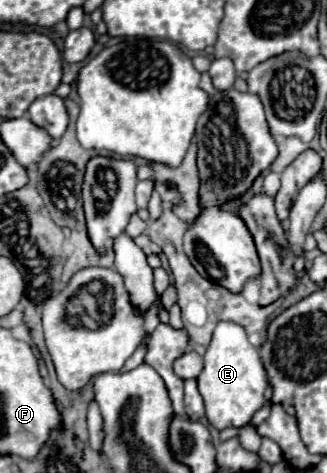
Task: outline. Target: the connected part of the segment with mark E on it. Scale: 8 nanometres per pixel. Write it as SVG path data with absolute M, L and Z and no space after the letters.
M220 321L204 355L204 369L198 375L198 389L204 397L206 417L218 431L226 427L244 427L252 415L264 405L264 391L268 387L264 365L258 351L246 337L246 331L230 321Z

